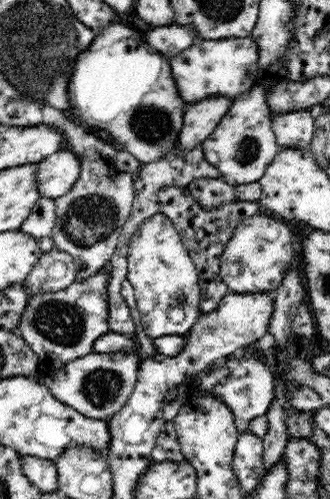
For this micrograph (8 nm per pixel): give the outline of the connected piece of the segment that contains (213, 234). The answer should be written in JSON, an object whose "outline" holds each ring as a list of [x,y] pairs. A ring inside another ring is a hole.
{"outline":[[[168,185],[158,192],[159,209],[165,214],[179,232],[183,246],[187,249],[193,264],[195,264],[200,295],[200,313],[211,313],[220,299],[230,292],[229,286],[223,281],[220,274],[222,256],[233,230],[243,221],[254,215],[269,215],[260,202],[244,202],[236,200],[215,209],[203,209],[191,193],[178,185]]]}

